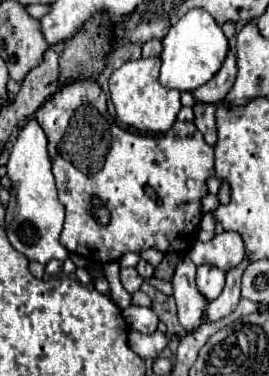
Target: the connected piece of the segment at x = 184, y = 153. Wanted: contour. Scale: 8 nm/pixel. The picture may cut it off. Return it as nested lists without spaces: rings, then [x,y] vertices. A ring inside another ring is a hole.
[[[82,79],[64,85],[42,109],[32,115],[42,125],[48,139],[52,173],[58,187],[58,199],[66,207],[64,231],[60,243],[94,265],[118,261],[124,253],[142,253],[156,249],[160,253],[188,253],[196,241],[196,229],[202,221],[202,199],[208,195],[206,181],[214,177],[214,151],[204,143],[194,123],[176,121],[164,135],[132,133],[116,125],[106,107],[106,95],[96,79]],[[98,195],[110,209],[110,223],[100,227],[90,215],[90,197]]]

